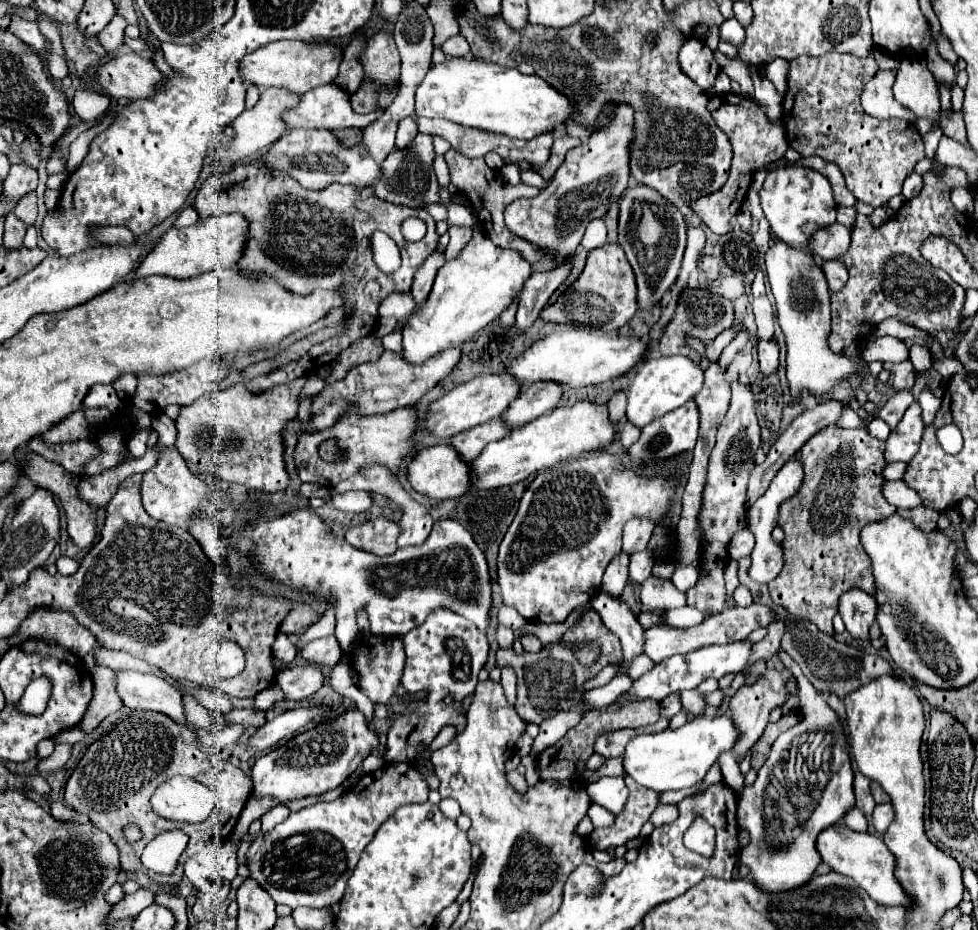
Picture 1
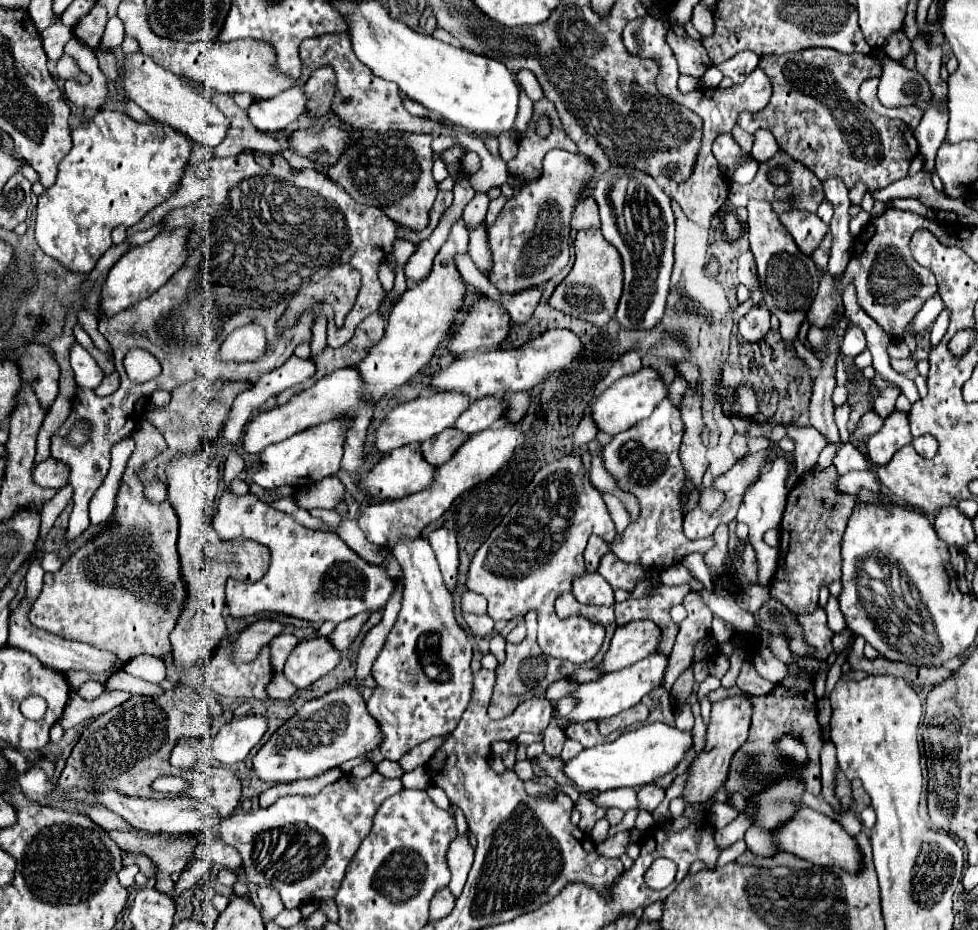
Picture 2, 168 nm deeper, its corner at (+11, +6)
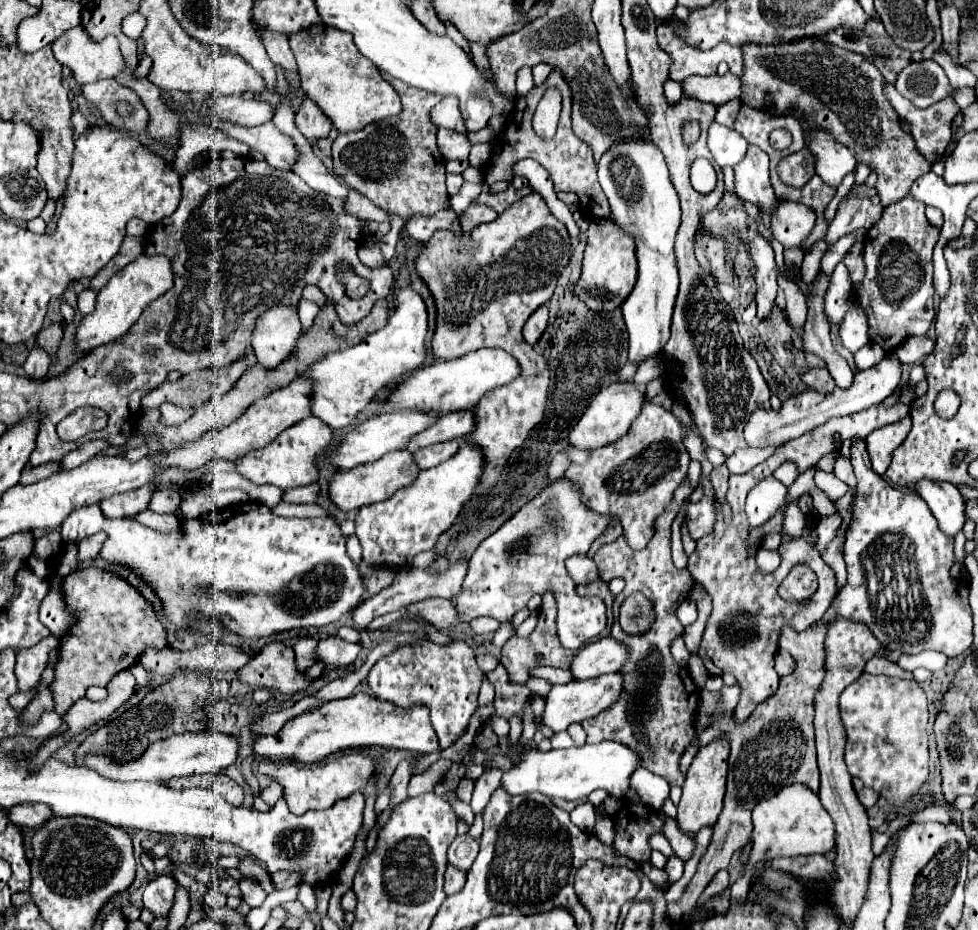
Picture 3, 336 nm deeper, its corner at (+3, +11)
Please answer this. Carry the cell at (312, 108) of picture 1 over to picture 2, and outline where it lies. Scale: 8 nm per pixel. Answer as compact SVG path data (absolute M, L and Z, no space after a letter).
M292 85L272 99L262 99L248 107L248 117L258 131L282 131L300 115L304 115L308 97L302 85Z

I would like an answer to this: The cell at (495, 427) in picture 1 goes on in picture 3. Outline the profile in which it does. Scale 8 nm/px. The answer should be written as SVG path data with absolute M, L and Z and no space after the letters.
M448 440L448 442L440 442L436 446L430 446L428 450L418 450L414 454L414 464L418 470L428 470L434 468L438 464L442 464L444 460L452 458L458 452L458 440Z

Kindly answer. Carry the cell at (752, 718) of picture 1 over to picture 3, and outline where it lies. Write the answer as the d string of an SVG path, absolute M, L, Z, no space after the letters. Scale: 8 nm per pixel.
M716 740L708 746L702 746L700 752L694 756L690 770L686 774L684 786L682 786L682 798L678 804L678 816L676 822L680 830L688 836L696 836L696 832L704 826L714 826L720 810L722 810L722 798L726 792L726 770L728 770L728 742Z

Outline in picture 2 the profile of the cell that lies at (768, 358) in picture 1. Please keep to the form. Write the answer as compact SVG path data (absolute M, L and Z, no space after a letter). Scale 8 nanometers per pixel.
M760 303L758 307L752 307L742 319L740 319L740 335L746 343L760 343L764 335L770 331L770 315L766 307Z

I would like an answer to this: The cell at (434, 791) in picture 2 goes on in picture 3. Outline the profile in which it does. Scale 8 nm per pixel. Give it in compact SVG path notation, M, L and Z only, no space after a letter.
M454 791L448 792L448 794L446 794L446 797L447 797L449 803L451 804L452 808L454 809L457 819L463 820L469 826L471 826L473 824L474 817L475 817L474 813L471 809L471 806L469 804L466 804L466 803L460 801L457 798L456 793Z

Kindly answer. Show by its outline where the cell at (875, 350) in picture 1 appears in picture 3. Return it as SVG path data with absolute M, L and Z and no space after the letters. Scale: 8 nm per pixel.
M852 304L848 308L848 312L844 314L840 326L838 326L838 334L842 344L854 354L858 352L862 346L866 346L870 342L868 336L868 324L866 324L866 314L864 310L860 310L858 304Z

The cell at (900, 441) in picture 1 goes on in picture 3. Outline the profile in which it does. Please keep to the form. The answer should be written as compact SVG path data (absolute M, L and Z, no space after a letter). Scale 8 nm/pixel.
M906 416L904 420L882 426L866 436L866 450L870 454L872 470L878 476L884 476L884 472L888 470L892 452L896 450L896 446L900 446L900 442L904 442L904 438L910 432L910 426L912 426L912 420L910 416Z

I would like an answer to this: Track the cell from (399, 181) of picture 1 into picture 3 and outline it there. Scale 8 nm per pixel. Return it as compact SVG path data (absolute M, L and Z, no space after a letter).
M390 74L380 76L392 84L402 102L402 112L396 118L372 122L370 126L340 134L332 142L334 174L350 188L372 200L378 208L390 210L404 220L414 214L434 214L448 206L444 160L436 146L436 126L430 120L430 110L442 100L442 94L430 94L422 88L412 88Z

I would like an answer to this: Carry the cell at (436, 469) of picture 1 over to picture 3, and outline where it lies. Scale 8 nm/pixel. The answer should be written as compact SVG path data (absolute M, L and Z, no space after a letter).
M396 450L392 454L386 454L384 458L372 462L372 464L362 464L356 466L352 470L342 470L336 472L330 480L328 486L328 494L330 500L344 512L348 510L356 510L374 502L382 502L388 500L388 496L392 496L396 490L404 488L410 480L414 480L418 474L414 462L412 462L412 454L404 454L404 450Z

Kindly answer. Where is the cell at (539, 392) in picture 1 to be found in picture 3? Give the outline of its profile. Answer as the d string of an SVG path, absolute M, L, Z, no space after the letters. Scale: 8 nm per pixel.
M464 410L460 414L444 414L430 428L412 436L404 450L414 454L426 446L436 444L436 442L462 438L464 434L468 434L468 430L472 430L472 410Z

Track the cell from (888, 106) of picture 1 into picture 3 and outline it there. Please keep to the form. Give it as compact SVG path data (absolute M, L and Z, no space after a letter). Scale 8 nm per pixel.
M886 84L886 94L898 116L912 124L916 150L924 154L928 162L938 162L952 140L952 120L960 112L956 102L952 98L944 98L928 108L918 110L910 100L902 98L892 84Z

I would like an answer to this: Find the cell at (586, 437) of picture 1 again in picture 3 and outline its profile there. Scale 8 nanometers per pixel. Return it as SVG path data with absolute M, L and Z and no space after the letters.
M464 444L450 460L438 464L436 468L422 470L414 482L400 488L392 498L360 508L354 524L356 536L362 544L362 560L372 566L394 564L396 568L404 568L412 564L412 558L418 552L434 548L438 536L452 526L462 506L472 498L482 468L484 460L480 450Z

